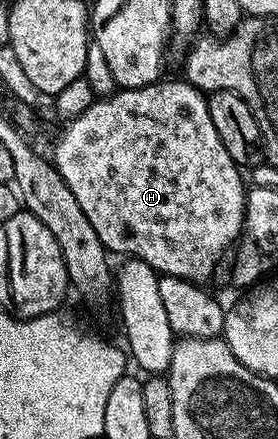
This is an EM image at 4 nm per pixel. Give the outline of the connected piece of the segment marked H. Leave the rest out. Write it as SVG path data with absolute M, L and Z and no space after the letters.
M159 81L147 87L128 87L114 91L109 97L99 98L80 117L69 120L62 131L62 136L53 144L52 162L55 169L64 177L68 189L72 189L80 209L84 209L84 217L96 229L96 237L106 246L107 252L114 251L121 257L133 257L144 261L153 271L162 275L175 275L177 278L189 281L202 281L209 273L210 267L206 263L214 263L226 251L226 246L233 244L242 234L242 222L246 216L247 184L244 182L243 172L228 157L228 149L224 149L224 141L220 141L220 133L216 133L216 125L212 125L212 117L208 113L207 96L191 83L166 83Z

